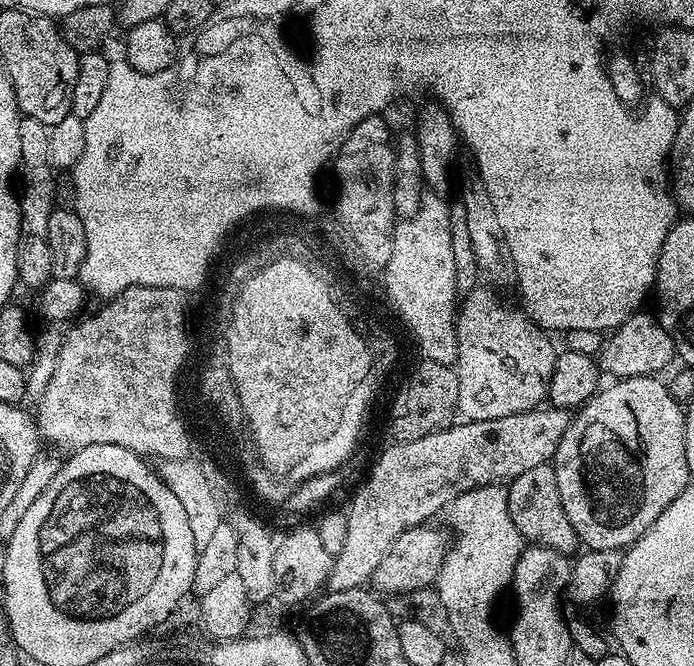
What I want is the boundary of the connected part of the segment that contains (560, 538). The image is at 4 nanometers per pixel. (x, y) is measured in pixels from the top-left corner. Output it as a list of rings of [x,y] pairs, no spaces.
[[[551,463],[534,466],[534,470],[526,470],[526,474],[513,476],[507,489],[510,518],[514,522],[514,526],[518,526],[521,537],[529,545],[558,550],[565,554],[577,551],[576,531],[574,526],[570,526],[570,518],[566,518],[566,510],[562,510],[556,469]]]

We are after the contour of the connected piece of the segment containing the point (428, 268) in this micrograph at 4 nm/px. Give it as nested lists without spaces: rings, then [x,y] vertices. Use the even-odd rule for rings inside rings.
[[[425,191],[418,214],[397,223],[396,249],[389,268],[388,285],[400,311],[415,329],[414,344],[416,348],[420,347],[419,355],[425,360],[433,359],[439,364],[452,366],[458,354],[458,291],[455,286],[449,205],[441,193]]]

